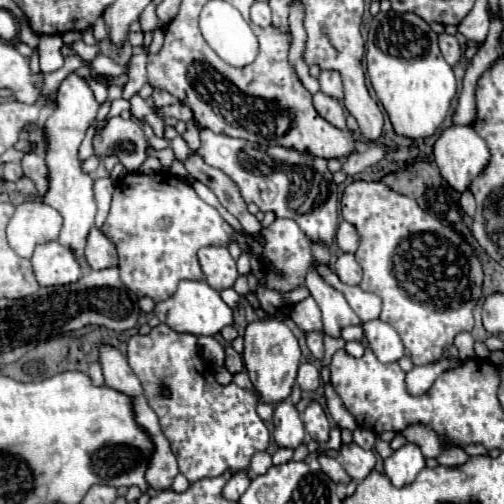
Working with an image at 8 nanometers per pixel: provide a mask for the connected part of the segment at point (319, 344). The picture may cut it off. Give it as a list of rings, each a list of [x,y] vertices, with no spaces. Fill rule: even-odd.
[[[309,332],[307,334],[307,346],[309,346],[309,350],[311,350],[311,354],[317,358],[317,360],[321,360],[323,358],[323,352],[325,352],[325,348],[323,348],[323,332]]]

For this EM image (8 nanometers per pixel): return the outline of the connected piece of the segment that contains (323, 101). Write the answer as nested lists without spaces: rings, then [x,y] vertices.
[[[317,92],[313,96],[313,106],[321,118],[325,118],[327,122],[331,122],[337,128],[345,128],[345,114],[343,114],[343,106],[339,100],[335,100],[323,92]]]

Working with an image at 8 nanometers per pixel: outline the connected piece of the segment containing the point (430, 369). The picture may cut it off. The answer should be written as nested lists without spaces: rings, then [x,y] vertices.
[[[451,346],[449,350],[449,358],[445,360],[439,360],[439,362],[433,362],[433,364],[427,364],[427,366],[415,366],[411,372],[407,372],[405,376],[405,386],[407,386],[407,392],[411,396],[421,396],[423,392],[427,392],[431,388],[431,384],[449,368],[449,362],[457,358],[457,348]]]

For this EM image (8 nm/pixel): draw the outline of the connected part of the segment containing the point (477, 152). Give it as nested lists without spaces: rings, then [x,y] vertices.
[[[449,126],[433,144],[433,156],[441,176],[457,192],[465,192],[471,180],[485,168],[489,150],[471,126]]]

